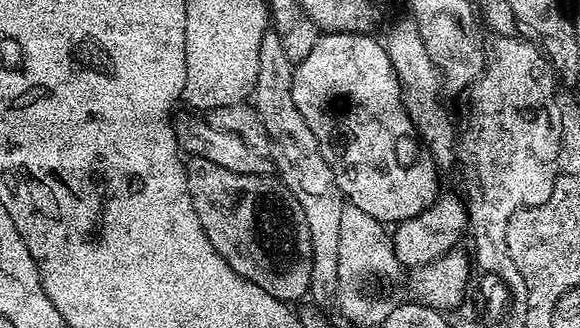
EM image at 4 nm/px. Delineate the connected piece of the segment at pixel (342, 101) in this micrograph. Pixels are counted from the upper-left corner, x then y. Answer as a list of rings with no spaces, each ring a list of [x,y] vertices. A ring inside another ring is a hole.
[[[327,33],[320,36],[319,42],[313,47],[313,51],[309,51],[309,55],[305,55],[305,59],[294,66],[292,97],[298,111],[305,117],[305,122],[308,123],[310,130],[317,137],[320,149],[328,161],[329,167],[332,168],[332,173],[344,198],[350,204],[356,205],[382,223],[389,223],[389,221],[391,221],[390,223],[398,223],[408,221],[411,217],[425,211],[430,205],[435,204],[441,193],[441,190],[439,190],[439,176],[441,176],[441,173],[435,164],[435,160],[423,148],[418,136],[411,128],[411,121],[407,117],[407,110],[403,108],[401,100],[399,79],[395,75],[394,67],[391,66],[391,60],[386,48],[380,42],[378,45],[373,38],[374,36],[362,33]]]

